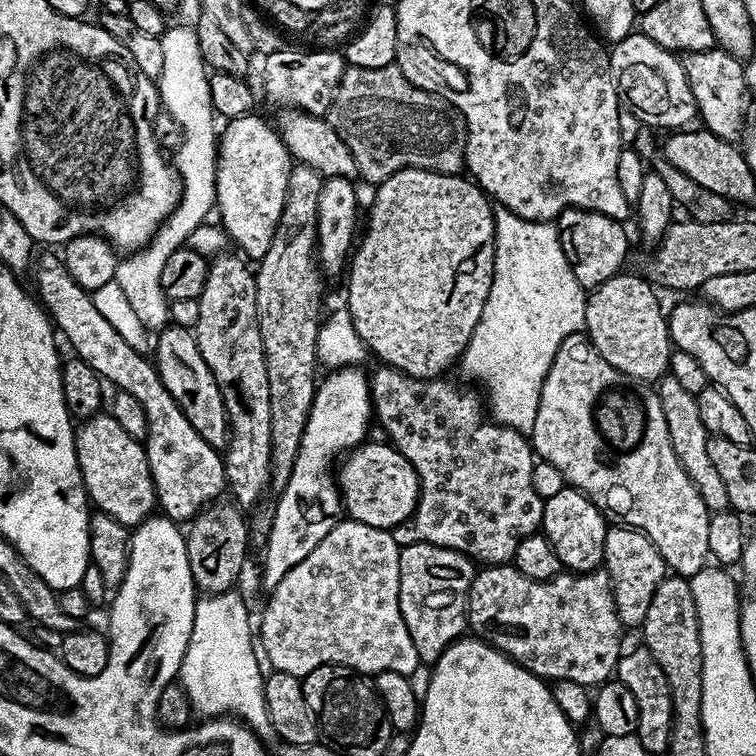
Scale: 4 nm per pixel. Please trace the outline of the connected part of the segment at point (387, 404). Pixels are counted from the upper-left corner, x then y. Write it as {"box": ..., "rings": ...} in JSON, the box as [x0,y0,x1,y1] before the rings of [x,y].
{"box":[370,366,545,566],"rings":[[[387,366],[377,369],[370,376],[375,419],[378,424],[380,420],[389,436],[385,437],[414,466],[420,479],[420,497],[414,514],[391,529],[394,542],[401,546],[433,544],[458,550],[484,566],[509,563],[515,557],[518,542],[533,535],[544,522],[545,501],[534,490],[532,481],[537,457],[529,437],[489,418],[485,397],[475,387],[459,388],[448,378],[419,380]]]}

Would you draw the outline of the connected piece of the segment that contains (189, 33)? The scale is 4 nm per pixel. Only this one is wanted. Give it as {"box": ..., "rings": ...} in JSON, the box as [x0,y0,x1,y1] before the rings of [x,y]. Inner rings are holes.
{"box":[115,27,218,330],"rings":[[[169,27],[164,35],[160,37],[162,42],[162,74],[158,81],[158,91],[160,93],[160,103],[163,111],[167,112],[171,119],[178,122],[182,129],[180,144],[174,149],[174,167],[176,175],[181,182],[180,200],[176,203],[176,208],[168,213],[168,219],[160,225],[156,235],[148,241],[143,250],[136,250],[131,253],[129,260],[121,259],[116,265],[115,287],[120,287],[120,292],[124,295],[124,300],[128,303],[130,311],[136,315],[136,320],[144,328],[156,328],[160,330],[169,323],[170,302],[165,298],[164,291],[160,285],[162,269],[166,266],[166,258],[176,248],[185,247],[188,236],[198,230],[200,224],[209,219],[208,211],[213,211],[216,203],[216,158],[218,155],[218,123],[217,117],[212,111],[210,102],[210,86],[206,75],[206,65],[204,59],[200,57],[198,50],[198,38],[196,37],[195,27],[172,28]]]}

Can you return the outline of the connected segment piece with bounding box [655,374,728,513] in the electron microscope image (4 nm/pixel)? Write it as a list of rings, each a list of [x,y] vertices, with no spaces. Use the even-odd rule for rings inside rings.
[[[670,374],[660,377],[655,390],[662,402],[662,414],[666,414],[666,430],[670,430],[670,442],[674,446],[674,454],[678,454],[678,462],[682,462],[682,470],[686,470],[690,482],[694,482],[694,490],[702,494],[702,502],[706,502],[709,513],[725,511],[728,508],[726,486],[718,470],[710,463],[710,453],[706,450],[709,434],[699,414],[696,396],[688,393],[682,382]]]

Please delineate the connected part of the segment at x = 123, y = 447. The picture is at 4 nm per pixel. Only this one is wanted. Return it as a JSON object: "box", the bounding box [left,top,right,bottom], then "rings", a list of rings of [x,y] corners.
{"box":[75,414,156,526],"rings":[[[97,414],[75,429],[76,457],[89,501],[99,511],[125,526],[141,524],[153,515],[156,487],[150,474],[143,443],[131,437],[110,414]]]}

